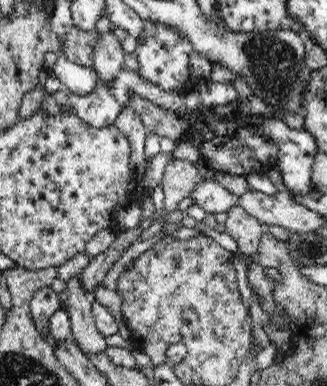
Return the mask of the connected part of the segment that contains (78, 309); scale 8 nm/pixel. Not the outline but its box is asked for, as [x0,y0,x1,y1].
[63,275,108,356]

